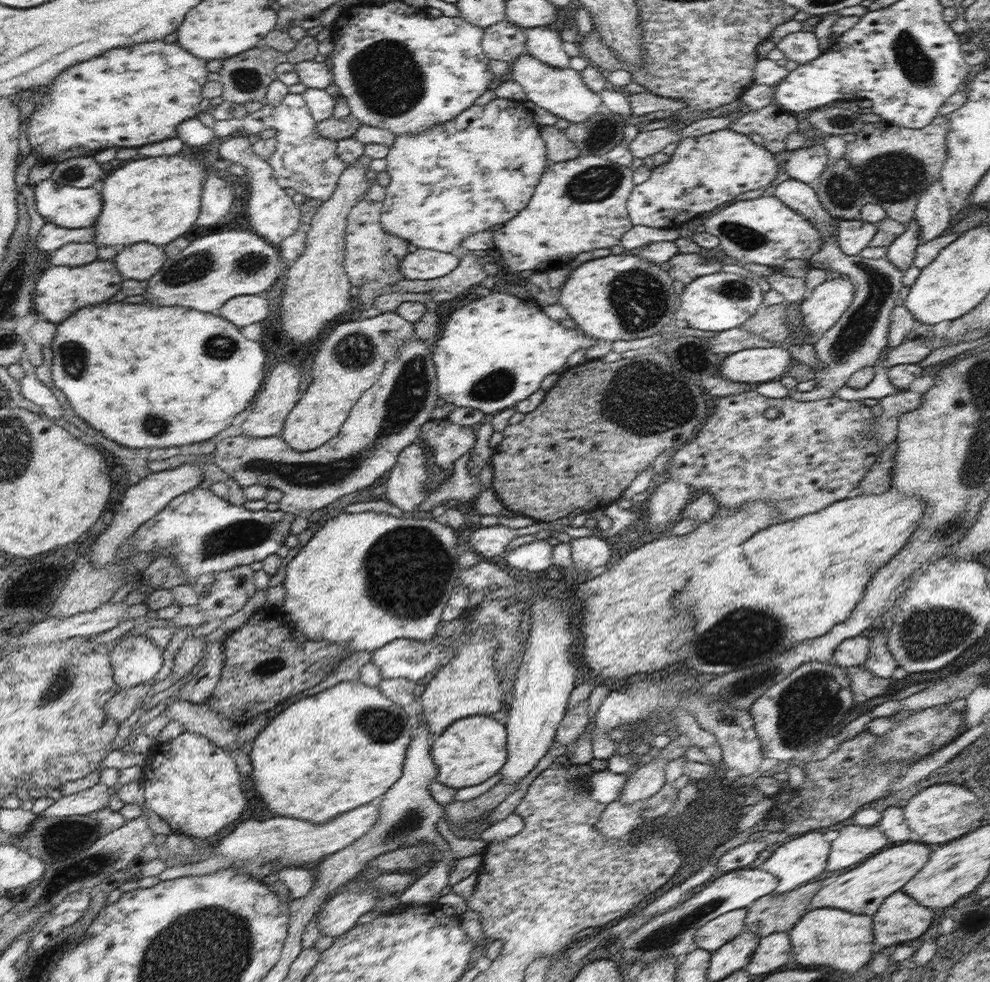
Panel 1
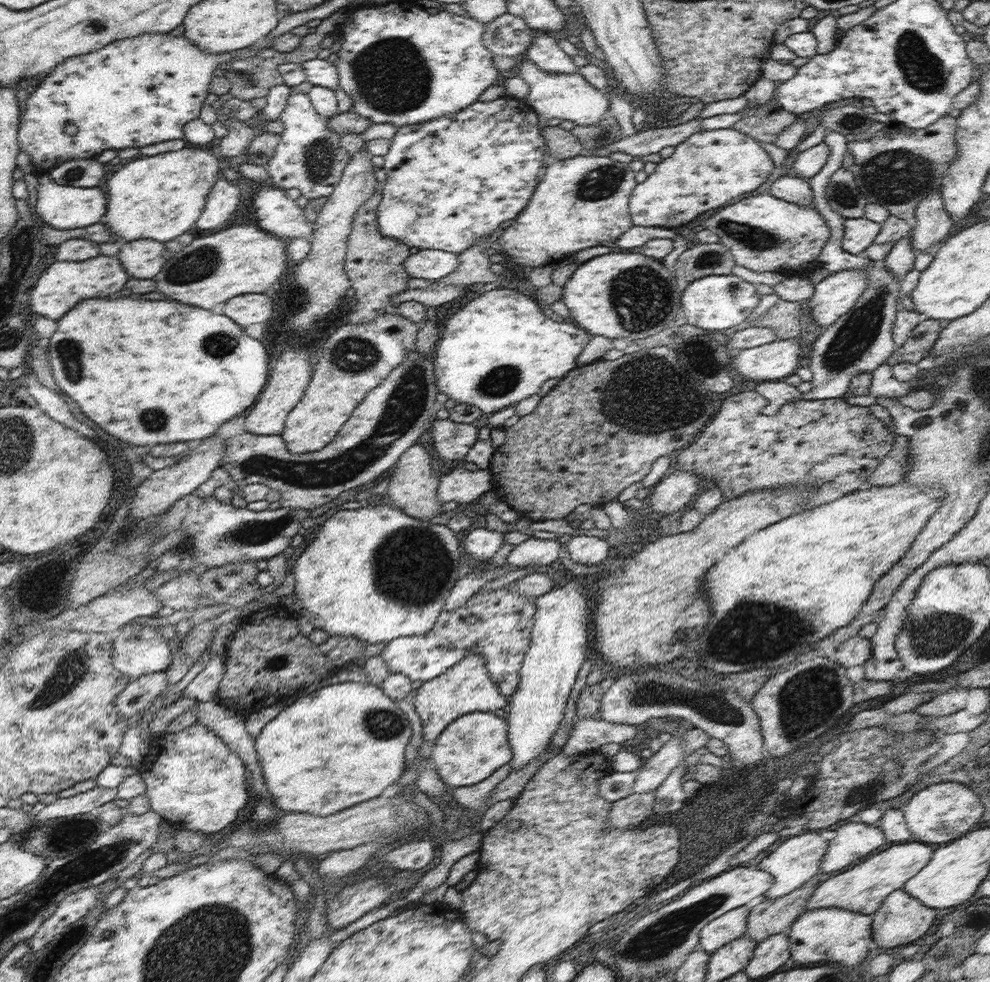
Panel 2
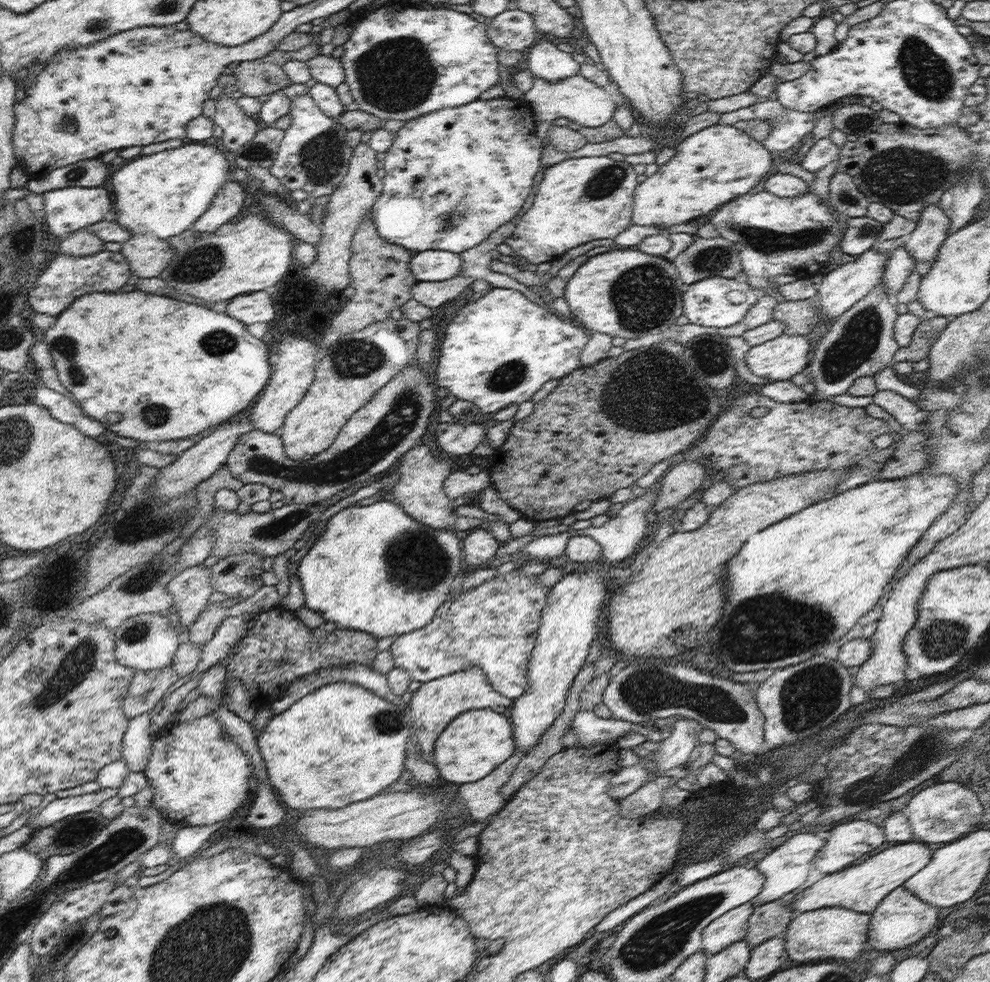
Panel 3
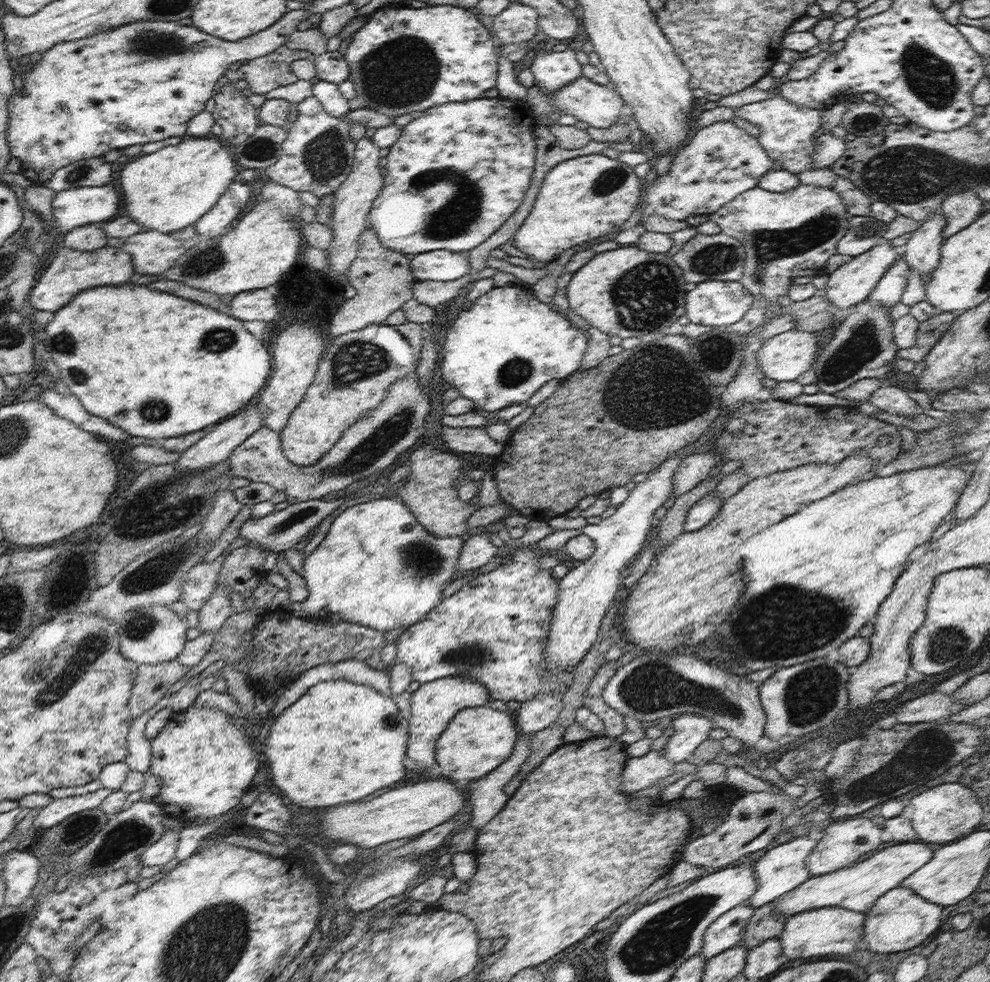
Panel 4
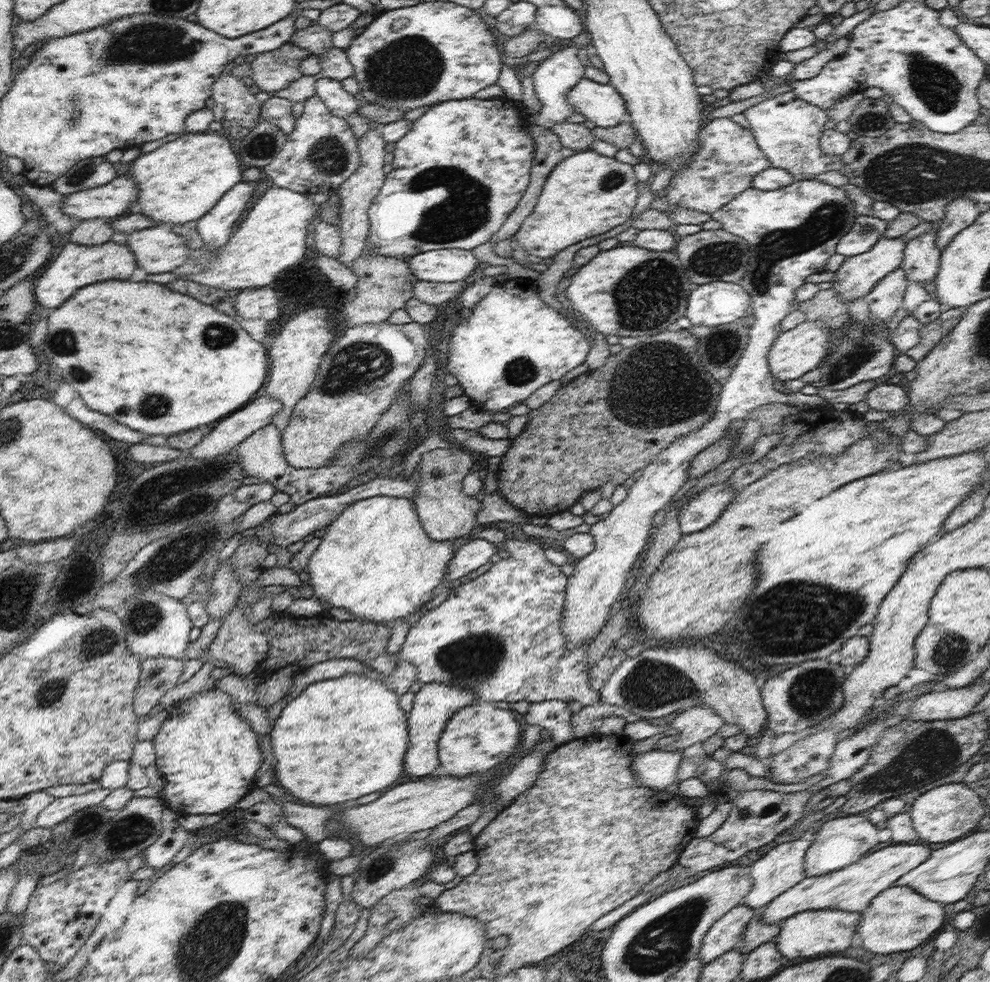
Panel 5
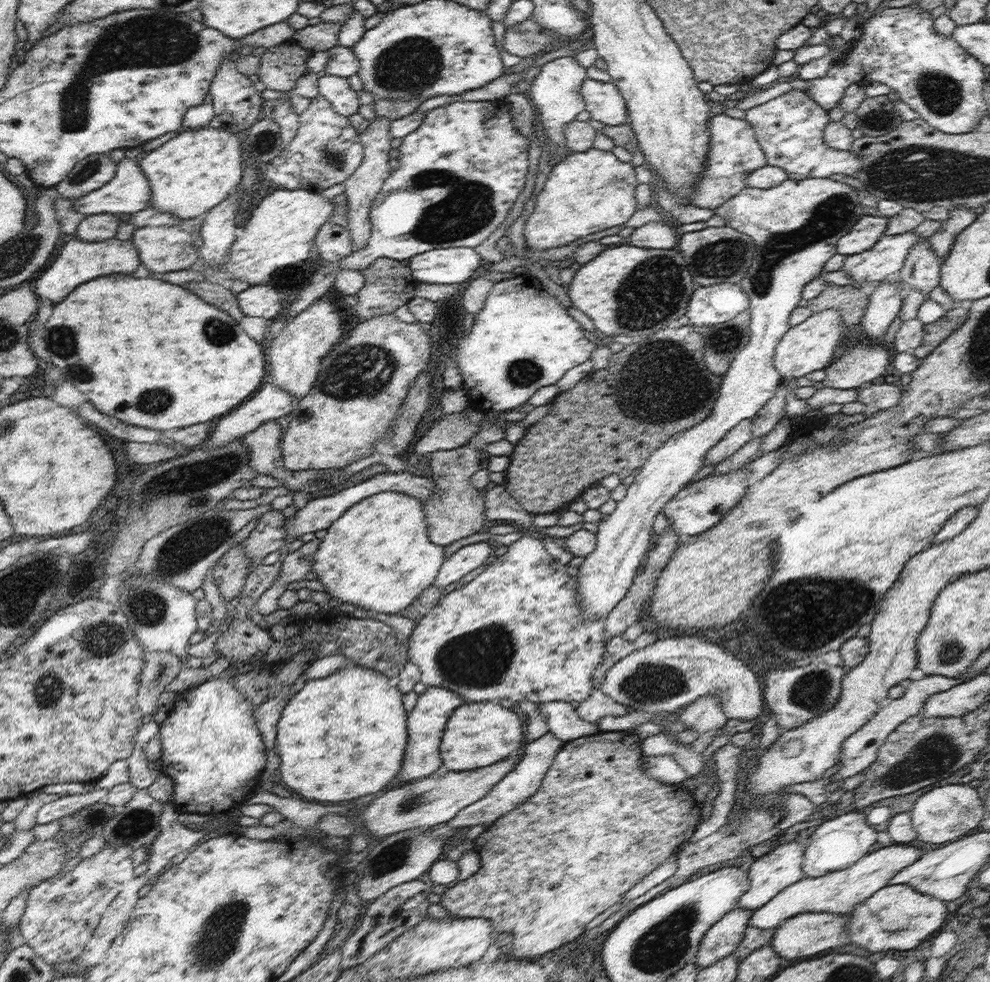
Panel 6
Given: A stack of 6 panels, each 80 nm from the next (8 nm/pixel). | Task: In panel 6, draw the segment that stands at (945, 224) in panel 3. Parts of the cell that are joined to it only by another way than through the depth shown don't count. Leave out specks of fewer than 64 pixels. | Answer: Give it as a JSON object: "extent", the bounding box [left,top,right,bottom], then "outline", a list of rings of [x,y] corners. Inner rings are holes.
{"extent":[898,238,941,299],"outline":[[[929,238],[922,239],[911,248],[898,276],[905,286],[922,292],[925,299],[930,299],[930,292],[940,286],[941,263]]]}

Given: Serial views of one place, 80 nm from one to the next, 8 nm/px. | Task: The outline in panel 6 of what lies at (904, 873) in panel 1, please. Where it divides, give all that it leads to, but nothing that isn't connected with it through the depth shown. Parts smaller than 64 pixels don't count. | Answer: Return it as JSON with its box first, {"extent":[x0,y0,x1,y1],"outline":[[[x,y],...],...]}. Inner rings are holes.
{"extent":[749,846,920,929],"outline":[[[876,846],[866,856],[844,870],[830,871],[819,877],[804,876],[798,882],[781,890],[770,902],[763,904],[750,915],[749,926],[759,929],[776,929],[786,919],[805,912],[852,912],[856,904],[870,898],[874,892],[888,885],[902,868],[914,864],[920,858],[920,850],[912,846]]]}

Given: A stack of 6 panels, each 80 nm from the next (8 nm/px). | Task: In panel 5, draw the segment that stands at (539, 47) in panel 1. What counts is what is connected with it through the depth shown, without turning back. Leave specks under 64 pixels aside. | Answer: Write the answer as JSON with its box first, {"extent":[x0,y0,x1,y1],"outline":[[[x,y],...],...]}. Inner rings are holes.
{"extent":[533,48,585,128],"outline":[[[563,48],[553,52],[553,55],[544,59],[533,73],[535,95],[542,103],[540,111],[533,116],[533,123],[553,128],[555,124],[564,122],[575,112],[574,107],[567,101],[570,89],[585,76],[585,67],[578,58],[578,49]]]}

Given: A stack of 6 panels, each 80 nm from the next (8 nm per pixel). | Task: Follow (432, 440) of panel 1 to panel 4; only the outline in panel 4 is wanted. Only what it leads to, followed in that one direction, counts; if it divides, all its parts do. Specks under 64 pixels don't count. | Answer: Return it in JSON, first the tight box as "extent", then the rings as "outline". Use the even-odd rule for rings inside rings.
{"extent":[442,427,505,457],"outline":[[[442,427],[443,440],[448,450],[456,453],[477,452],[497,457],[505,447],[503,440],[494,440],[485,427]]]}

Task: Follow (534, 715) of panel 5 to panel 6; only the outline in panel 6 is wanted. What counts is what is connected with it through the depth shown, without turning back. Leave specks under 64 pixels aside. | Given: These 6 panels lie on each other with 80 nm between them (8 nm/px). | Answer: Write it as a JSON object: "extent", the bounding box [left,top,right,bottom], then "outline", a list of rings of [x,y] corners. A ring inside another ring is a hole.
{"extent":[539,701,599,743],"outline":[[[560,701],[539,705],[549,731],[564,743],[599,731],[598,724],[582,720],[574,709]]]}

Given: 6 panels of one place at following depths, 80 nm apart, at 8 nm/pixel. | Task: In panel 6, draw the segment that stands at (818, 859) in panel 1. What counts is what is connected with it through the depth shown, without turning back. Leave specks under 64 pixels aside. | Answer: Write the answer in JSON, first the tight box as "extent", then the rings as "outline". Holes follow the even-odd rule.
{"extent":[739,839,809,911],"outline":[[[809,839],[778,846],[748,870],[749,889],[740,897],[739,906],[755,911],[770,902],[781,890],[804,877],[803,858]]]}

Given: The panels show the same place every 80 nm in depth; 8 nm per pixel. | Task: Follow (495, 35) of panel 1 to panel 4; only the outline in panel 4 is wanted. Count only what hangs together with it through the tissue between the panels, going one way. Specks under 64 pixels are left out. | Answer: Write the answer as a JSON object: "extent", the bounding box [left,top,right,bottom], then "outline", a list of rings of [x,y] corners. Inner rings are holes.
{"extent":[493,3,539,44],"outline":[[[512,3],[493,20],[493,34],[504,44],[532,40],[539,31],[538,13],[531,6]]]}

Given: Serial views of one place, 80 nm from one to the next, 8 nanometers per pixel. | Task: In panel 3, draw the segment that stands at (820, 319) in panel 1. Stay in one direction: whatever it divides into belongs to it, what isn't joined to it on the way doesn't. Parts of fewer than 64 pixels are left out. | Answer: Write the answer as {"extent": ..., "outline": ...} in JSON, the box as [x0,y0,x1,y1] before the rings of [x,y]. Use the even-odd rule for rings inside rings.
{"extent":[817,248,890,323],"outline":[[[875,248],[868,249],[856,257],[854,261],[838,265],[836,269],[826,272],[822,283],[817,287],[817,301],[827,323],[836,320],[841,314],[855,306],[862,298],[878,286],[883,278],[883,268],[890,254],[876,252]]]}

